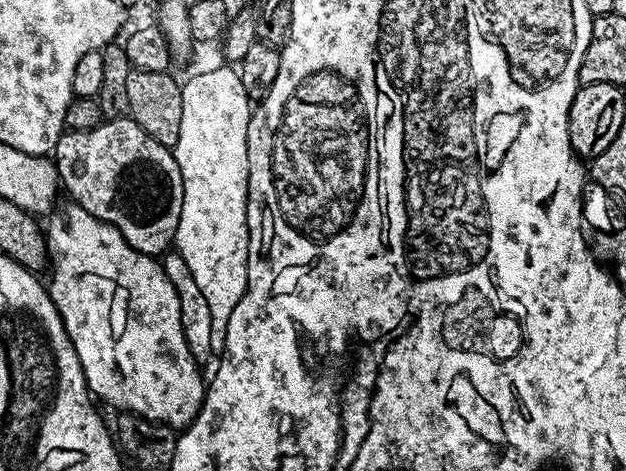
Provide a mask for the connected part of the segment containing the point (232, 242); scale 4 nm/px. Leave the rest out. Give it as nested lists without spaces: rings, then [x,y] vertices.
[[[220,65],[214,70],[205,70],[202,74],[193,74],[189,79],[184,79],[181,88],[183,120],[179,124],[179,140],[171,148],[175,160],[179,164],[179,172],[183,176],[183,212],[179,212],[179,228],[173,237],[173,246],[175,253],[183,260],[183,264],[187,264],[187,268],[191,268],[191,276],[195,276],[195,284],[199,288],[199,292],[203,292],[203,300],[207,300],[207,308],[211,312],[211,344],[208,349],[213,352],[224,350],[227,320],[231,320],[231,312],[235,312],[235,304],[239,304],[239,300],[243,300],[243,292],[247,288],[247,244],[249,243],[249,229],[247,228],[247,180],[249,179],[247,128],[251,113],[251,99],[243,88],[240,73],[232,65]]]

